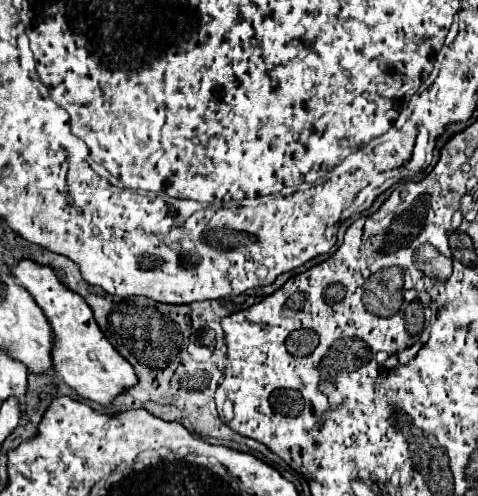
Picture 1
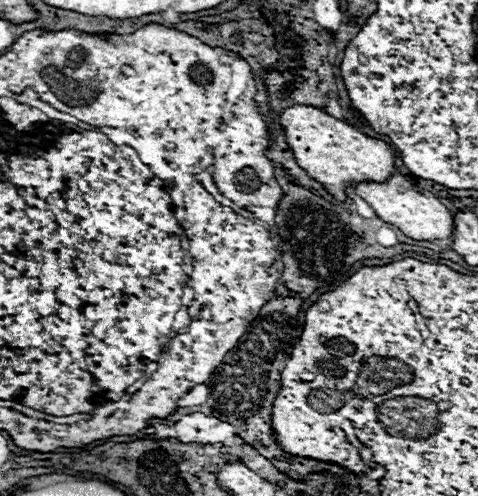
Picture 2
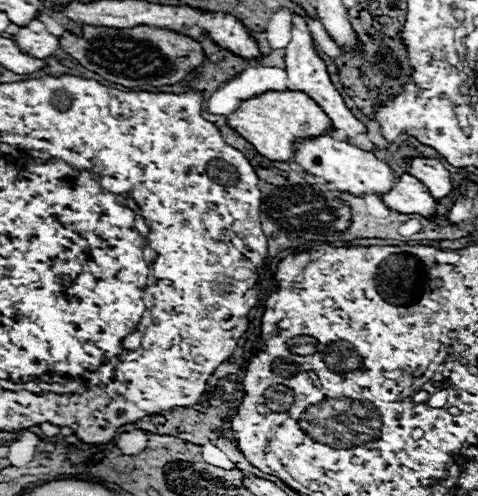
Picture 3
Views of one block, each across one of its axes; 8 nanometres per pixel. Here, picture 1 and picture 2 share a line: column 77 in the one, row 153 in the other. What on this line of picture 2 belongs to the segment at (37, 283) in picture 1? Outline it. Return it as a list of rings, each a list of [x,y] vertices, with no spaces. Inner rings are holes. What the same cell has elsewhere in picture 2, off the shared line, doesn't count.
[[[290,106],[280,114],[280,126],[298,166],[304,168],[310,178],[324,184],[338,200],[346,200],[346,184],[358,184],[362,180],[384,182],[394,172],[394,154],[386,142],[362,134],[358,128],[328,116],[320,108]]]

